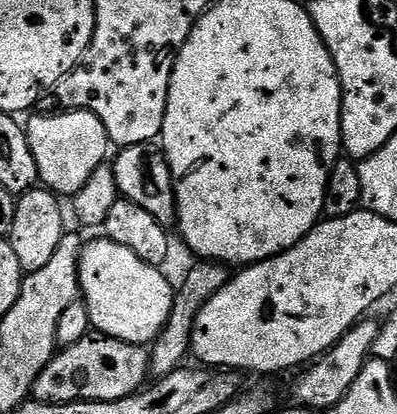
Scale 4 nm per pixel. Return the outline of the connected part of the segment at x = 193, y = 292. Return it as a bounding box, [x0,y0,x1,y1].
[149,261,232,376]

